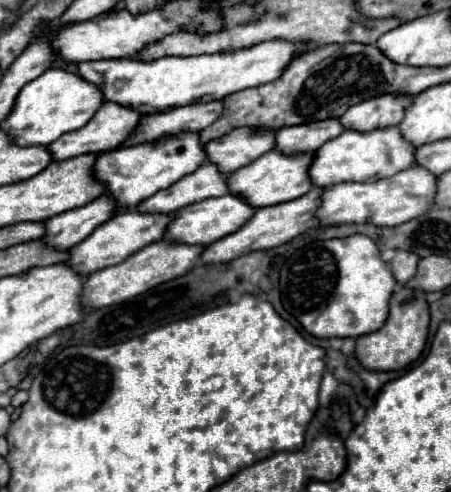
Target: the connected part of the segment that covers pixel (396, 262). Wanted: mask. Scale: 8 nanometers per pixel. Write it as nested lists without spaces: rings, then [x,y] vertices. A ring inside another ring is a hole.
[[[397,251],[391,261],[391,271],[399,283],[407,283],[417,271],[419,255],[413,251]]]

